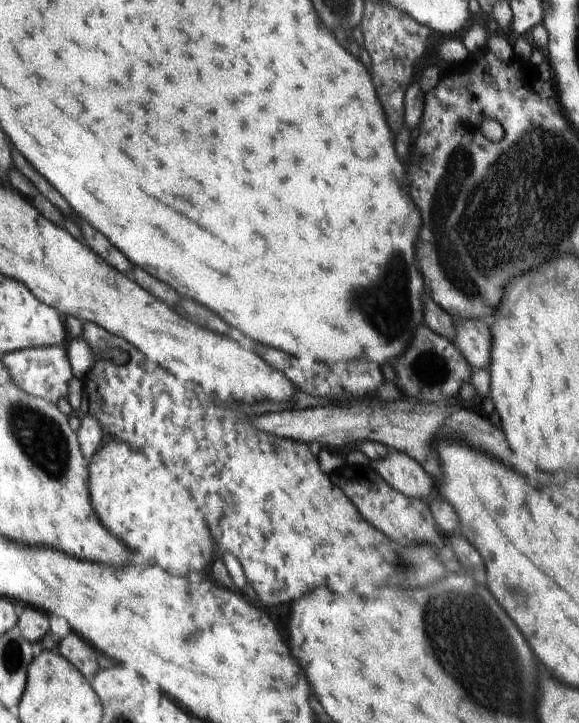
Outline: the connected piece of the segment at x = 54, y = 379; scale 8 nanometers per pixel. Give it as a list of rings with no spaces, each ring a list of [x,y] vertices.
[[[42,346],[42,348],[27,348],[19,351],[8,352],[2,358],[3,364],[7,366],[12,380],[28,394],[48,400],[48,402],[58,402],[68,396],[68,386],[70,380],[74,378],[68,351],[66,346]]]

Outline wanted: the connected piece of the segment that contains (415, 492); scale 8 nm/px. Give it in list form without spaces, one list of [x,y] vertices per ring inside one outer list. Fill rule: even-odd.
[[[389,449],[388,456],[367,463],[378,471],[382,480],[386,480],[396,492],[408,498],[422,499],[430,496],[432,480],[424,468],[410,455]]]

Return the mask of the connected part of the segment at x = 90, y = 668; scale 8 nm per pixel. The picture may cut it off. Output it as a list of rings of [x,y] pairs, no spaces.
[[[70,632],[64,640],[59,642],[57,652],[71,661],[89,683],[92,682],[100,664],[98,664],[98,652],[90,644],[86,644],[78,634]]]

